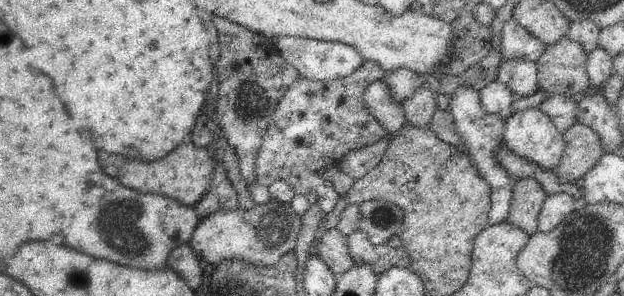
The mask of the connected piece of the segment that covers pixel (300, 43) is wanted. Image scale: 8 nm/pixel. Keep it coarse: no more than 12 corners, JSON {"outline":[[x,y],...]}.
{"outline":[[281,36],[276,49],[311,80],[345,78],[366,63],[355,47]]}

